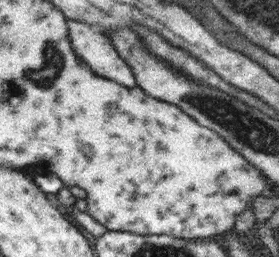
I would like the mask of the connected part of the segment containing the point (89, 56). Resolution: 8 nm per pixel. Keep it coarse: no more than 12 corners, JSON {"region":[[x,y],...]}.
{"region":[[67,19],[73,51],[94,74],[128,88],[132,69],[105,33]]}

